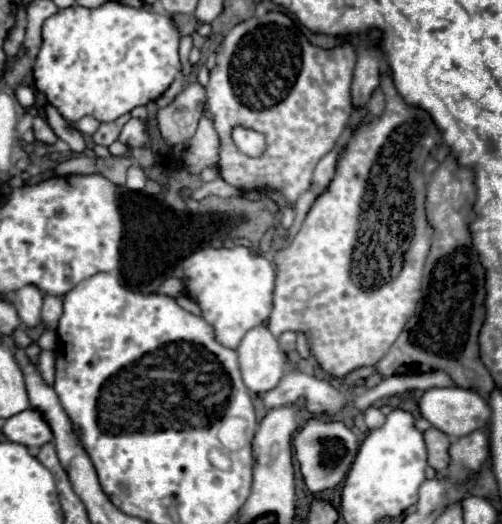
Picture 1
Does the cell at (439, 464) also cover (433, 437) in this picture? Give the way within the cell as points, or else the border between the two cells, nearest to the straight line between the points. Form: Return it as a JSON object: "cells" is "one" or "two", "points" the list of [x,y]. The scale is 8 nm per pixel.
{"cells":"one","points":[[432,451]]}

